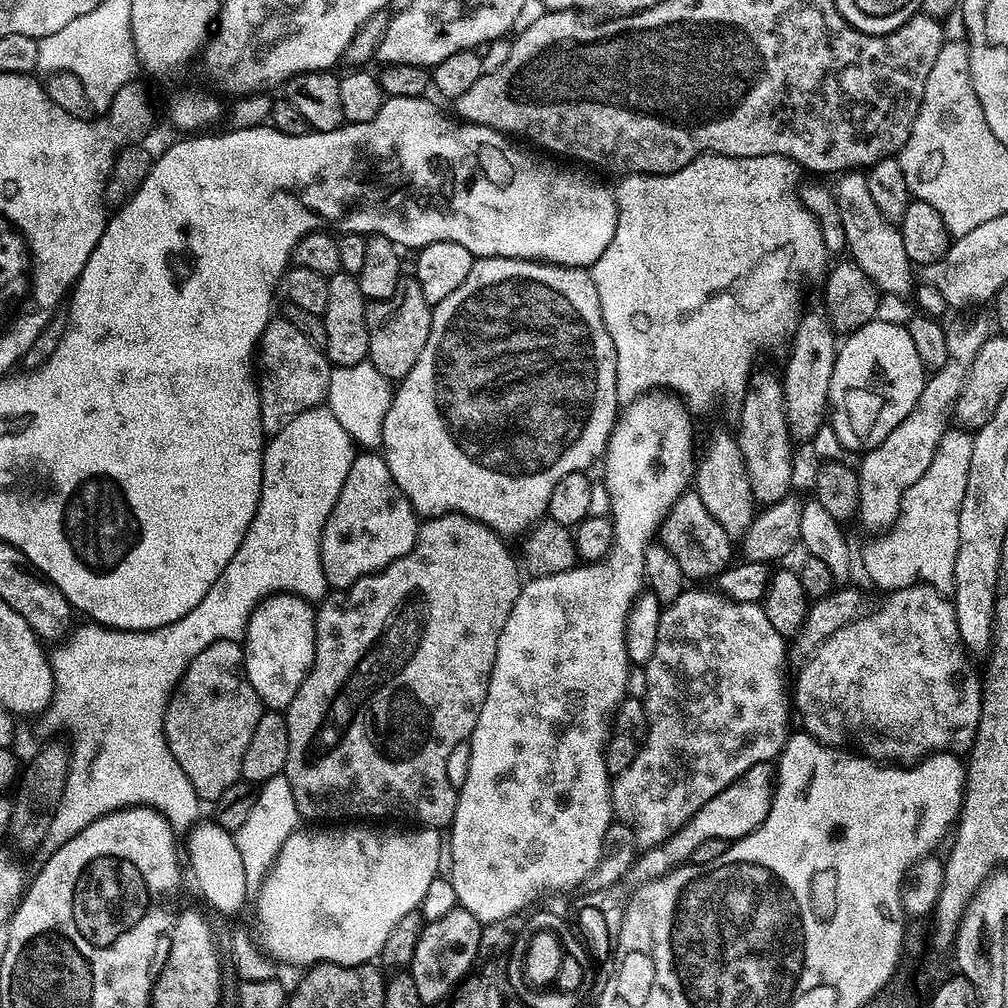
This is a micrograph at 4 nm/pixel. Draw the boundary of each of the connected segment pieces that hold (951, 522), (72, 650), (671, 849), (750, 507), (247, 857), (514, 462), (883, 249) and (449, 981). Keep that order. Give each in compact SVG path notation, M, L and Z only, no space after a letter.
M949 427L942 434L926 474L906 490L900 503L900 513L887 529L885 536L872 540L864 548L864 572L885 593L895 592L897 588L908 588L912 584L928 584L939 592L951 593L954 586L954 558L958 558L958 514L962 498L966 494L966 478L970 474L970 454L972 436L959 427Z
M327 406L311 408L302 414L298 414L289 424L282 426L282 430L275 432L271 439L265 443L258 510L242 538L242 546L238 546L238 554L234 554L234 558L230 558L230 566L226 566L226 570L222 570L218 582L214 582L214 586L210 586L210 590L206 590L206 598L202 598L202 602L198 602L198 606L194 606L194 610L190 610L190 614L178 618L178 622L148 628L145 632L127 632L121 628L106 628L103 624L84 622L81 628L79 626L73 627L70 635L61 639L53 647L57 647L53 652L51 649L50 665L52 667L54 691L48 707L44 709L39 717L39 720L41 719L40 728L44 732L65 732L68 735L69 741L67 740L67 743L70 745L70 751L68 753L68 773L66 774L64 793L58 802L58 810L54 814L54 818L50 818L50 830L46 830L46 838L42 838L39 848L34 853L35 859L38 858L37 861L48 860L62 846L66 846L66 842L70 842L70 838L82 834L82 830L86 830L86 826L90 826L90 822L94 822L111 812L116 812L119 808L138 808L141 806L155 808L172 825L172 831L176 834L185 833L192 825L197 823L200 818L198 817L200 807L202 807L201 798L194 790L194 786L190 786L190 778L186 778L186 774L182 774L182 766L178 766L178 762L174 762L174 754L170 754L170 746L166 742L164 712L168 708L168 698L172 695L176 685L180 683L181 678L184 677L188 663L194 658L198 658L198 654L202 654L202 650L206 650L206 646L210 646L219 640L243 641L244 632L248 628L248 619L251 618L253 610L256 609L261 600L277 594L300 596L303 600L309 602L319 602L324 599L329 587L322 570L320 535L326 526L326 518L330 518L330 510L334 510L334 502L338 502L338 494L342 494L342 482L346 482L346 474L350 474L350 466L357 454L357 449L354 447L351 437L338 423L337 418L334 418L334 414L331 413Z
M771 763L750 766L746 774L742 774L722 794L714 794L686 826L675 832L665 844L657 848L650 848L641 851L637 855L635 864L632 865L631 879L636 882L643 882L655 876L665 876L673 868L680 867L691 861L692 852L698 850L698 846L707 840L740 840L746 834L750 834L766 818L766 814L772 805L772 794L776 782L776 773Z
M720 432L712 440L708 453L699 457L694 473L694 490L706 510L722 526L729 538L742 538L748 527L752 525L754 515L754 501L752 491L746 474L744 459L740 453L740 447L736 445L735 435Z
M283 774L259 785L254 810L250 810L250 818L246 818L246 822L242 822L242 826L234 833L238 854L242 858L242 870L246 870L248 893L255 894L260 891L260 883L264 880L264 875L272 865L282 842L290 838L301 820L298 806L294 806L294 793L290 790L290 782Z
M486 256L473 259L466 282L462 282L450 298L442 298L442 302L433 307L430 338L426 338L426 346L422 346L422 354L418 354L410 374L395 385L392 404L386 410L381 426L382 455L394 482L412 503L417 517L431 518L457 512L492 528L501 538L519 537L545 519L550 494L561 478L591 469L591 464L603 457L617 415L616 351L602 322L598 290L594 290L591 271L588 268L566 268L563 264L546 264L539 260Z
M849 170L834 184L838 214L842 214L842 226L846 230L846 252L851 263L858 265L871 278L881 293L904 296L913 291L914 265L908 259L906 246L902 246L902 234L895 223L885 219L874 198L870 198L867 175L860 170Z
M459 906L442 918L425 923L418 946L414 946L410 975L414 978L414 986L418 986L418 998L422 998L426 1006L438 1003L444 995L445 999L468 975L478 954L481 927L474 914Z

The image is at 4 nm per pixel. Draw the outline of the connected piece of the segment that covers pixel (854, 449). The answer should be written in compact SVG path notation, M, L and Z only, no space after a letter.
M877 318L847 333L839 345L830 378L830 423L838 442L853 454L878 446L914 410L926 373L903 323Z

